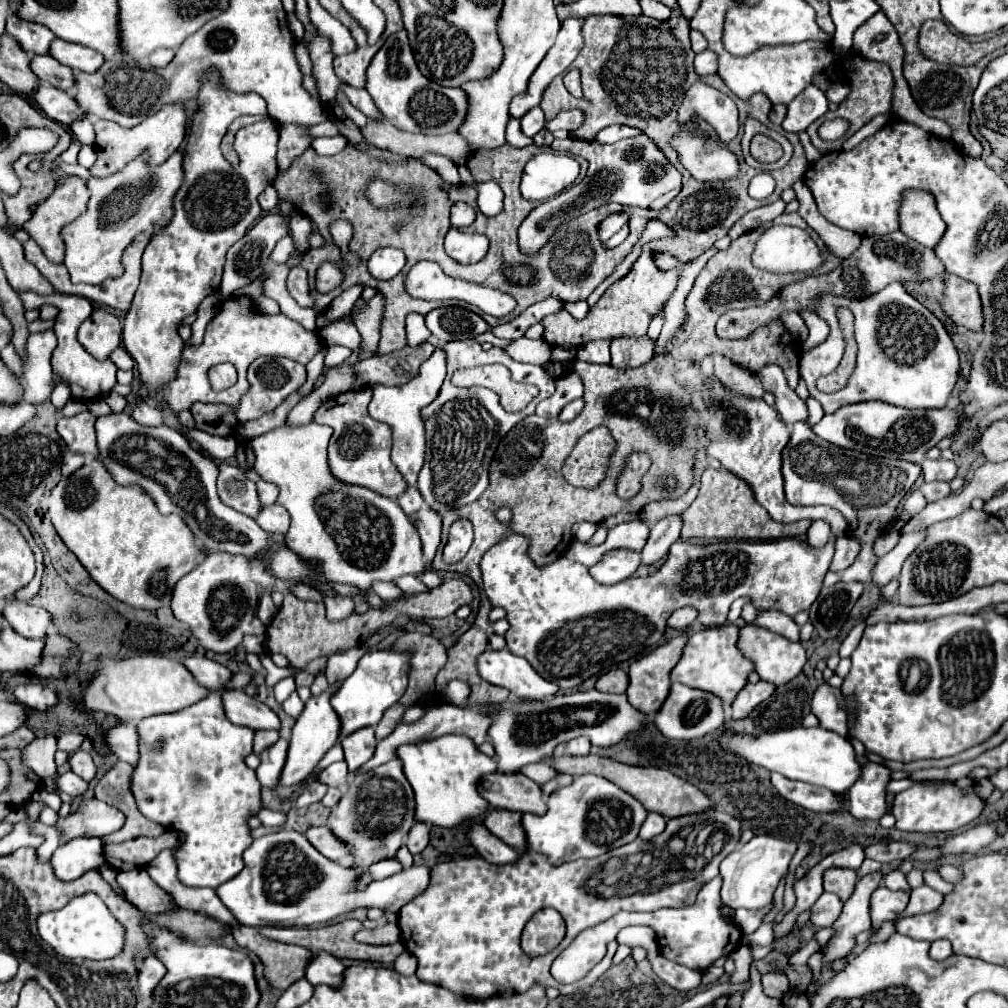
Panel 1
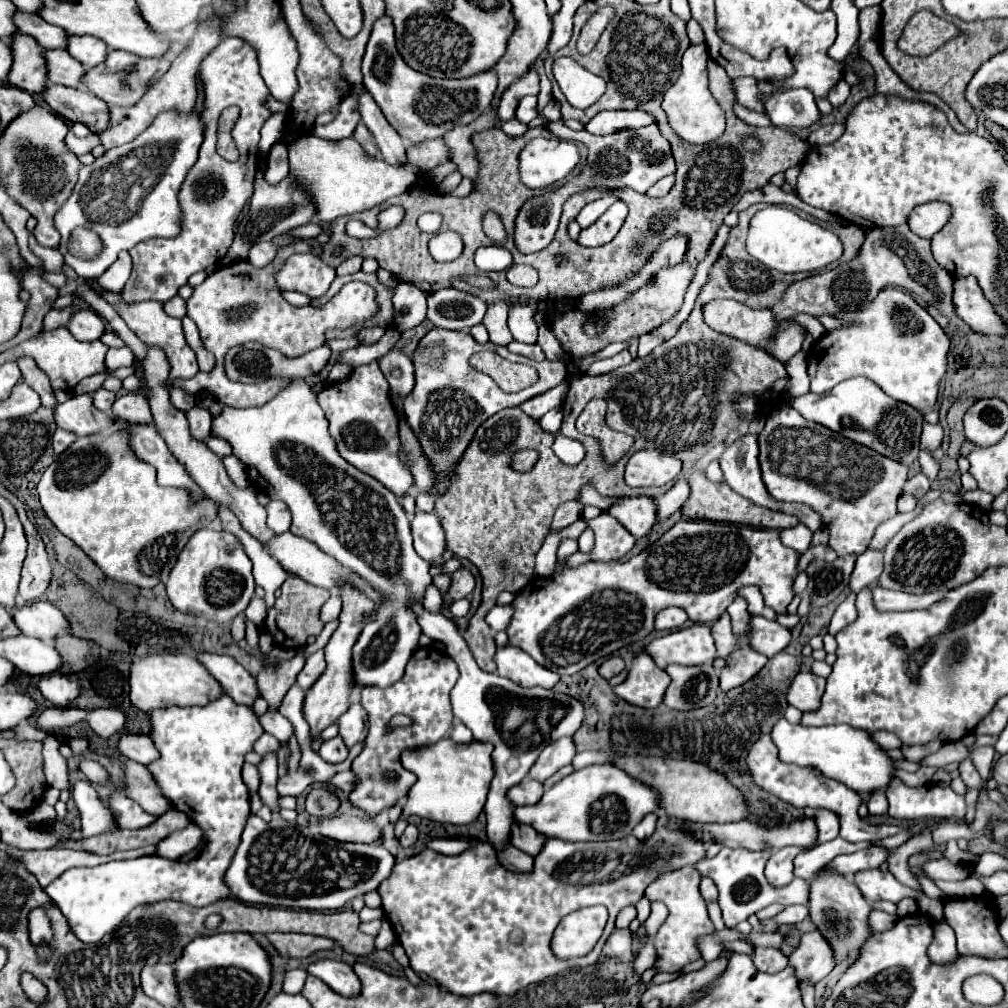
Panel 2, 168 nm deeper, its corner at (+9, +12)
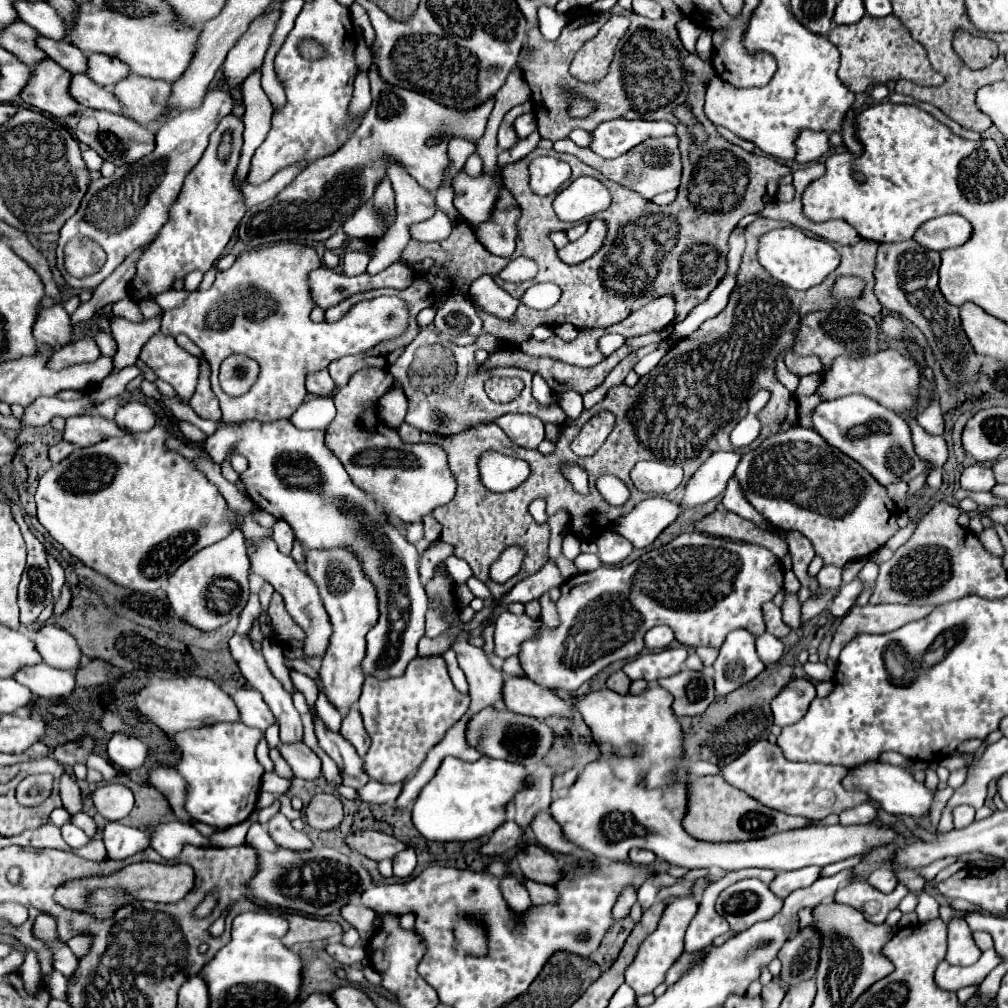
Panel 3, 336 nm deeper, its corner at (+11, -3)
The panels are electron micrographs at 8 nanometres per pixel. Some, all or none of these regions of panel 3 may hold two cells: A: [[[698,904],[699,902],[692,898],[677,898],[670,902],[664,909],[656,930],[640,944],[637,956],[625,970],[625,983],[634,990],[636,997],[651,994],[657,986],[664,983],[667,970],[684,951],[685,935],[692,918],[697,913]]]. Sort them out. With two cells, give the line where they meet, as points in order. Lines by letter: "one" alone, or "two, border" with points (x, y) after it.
A: one

